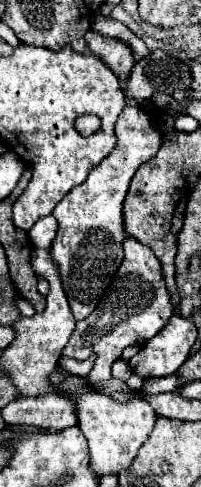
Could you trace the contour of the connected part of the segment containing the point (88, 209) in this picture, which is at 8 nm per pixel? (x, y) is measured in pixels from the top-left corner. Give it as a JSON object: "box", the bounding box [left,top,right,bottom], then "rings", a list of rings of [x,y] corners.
{"box":[49,105,161,321],"rings":[[[137,105],[123,107],[115,123],[115,137],[117,147],[89,171],[85,183],[73,187],[53,209],[53,217],[57,219],[59,229],[49,253],[61,271],[65,295],[77,321],[85,319],[97,307],[99,299],[111,283],[111,277],[123,263],[123,239],[127,239],[123,223],[123,201],[127,187],[137,167],[157,155],[161,145],[157,123],[145,109]]]}

